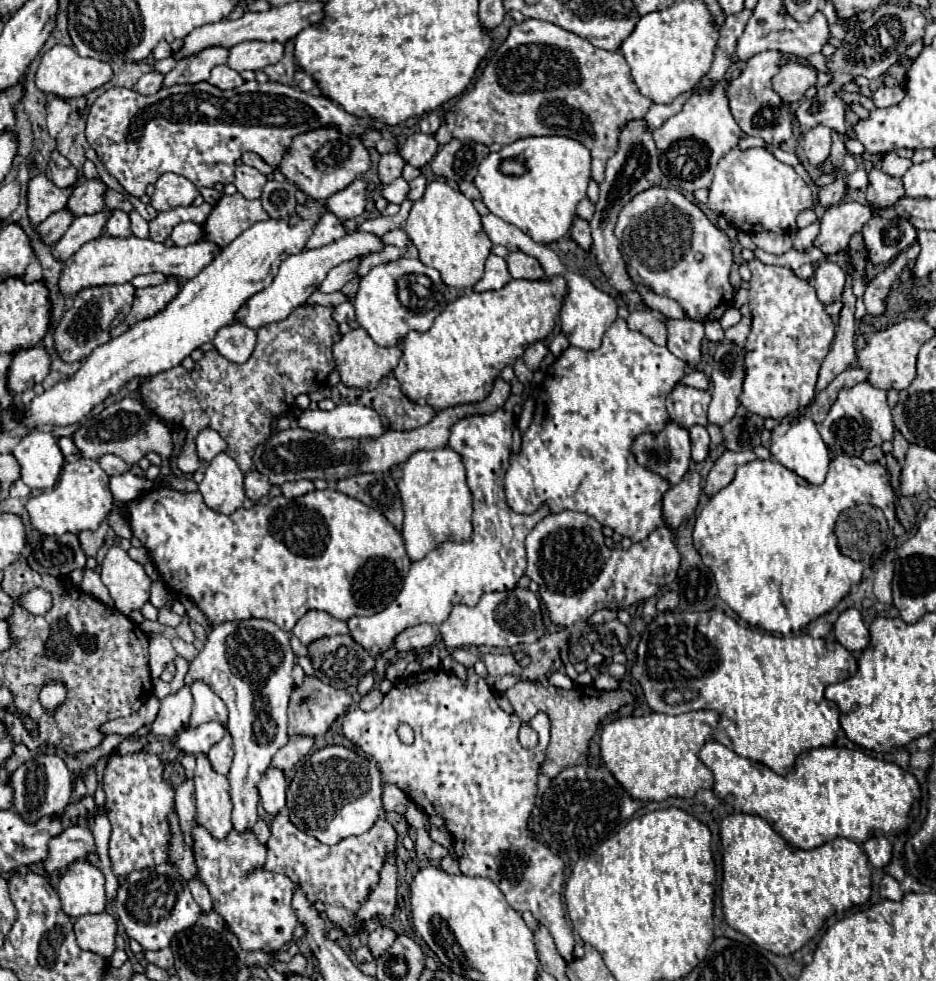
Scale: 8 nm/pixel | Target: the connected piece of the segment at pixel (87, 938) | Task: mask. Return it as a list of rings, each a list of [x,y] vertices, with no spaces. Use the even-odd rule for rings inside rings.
[[[87,914],[79,916],[73,924],[77,944],[81,950],[91,950],[103,958],[109,958],[115,950],[117,922],[111,914]]]

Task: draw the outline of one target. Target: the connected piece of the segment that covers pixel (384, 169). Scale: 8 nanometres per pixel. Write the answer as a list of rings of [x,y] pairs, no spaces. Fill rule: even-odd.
[[[387,152],[387,154],[381,154],[381,160],[379,160],[379,180],[383,184],[389,184],[391,180],[399,178],[401,176],[401,170],[403,170],[403,158],[399,156],[399,152]]]

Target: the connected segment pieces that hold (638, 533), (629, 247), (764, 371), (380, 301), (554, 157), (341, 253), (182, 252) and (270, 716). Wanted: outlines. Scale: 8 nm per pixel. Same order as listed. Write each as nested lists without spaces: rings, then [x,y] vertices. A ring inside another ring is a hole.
[[[617,318],[611,328],[605,332],[603,336],[603,342],[597,350],[583,350],[583,348],[575,348],[575,346],[569,346],[557,360],[555,364],[547,370],[545,374],[545,380],[539,388],[539,396],[535,400],[535,414],[533,414],[533,420],[531,420],[531,426],[527,428],[527,432],[521,436],[521,450],[515,454],[511,452],[509,456],[509,468],[505,472],[505,478],[503,478],[503,488],[505,488],[505,500],[507,500],[507,506],[517,512],[517,514],[533,514],[543,502],[549,504],[551,512],[563,512],[563,510],[575,510],[575,512],[585,512],[593,518],[597,518],[603,526],[609,526],[613,528],[615,532],[619,532],[621,536],[627,536],[631,538],[631,542],[643,542],[657,526],[663,526],[665,524],[665,518],[663,518],[663,494],[669,490],[669,484],[667,480],[663,480],[661,476],[655,476],[653,472],[647,472],[645,468],[639,468],[639,464],[635,464],[635,458],[631,456],[629,452],[629,446],[631,446],[631,440],[643,432],[655,432],[655,428],[663,428],[663,424],[667,422],[667,410],[665,410],[665,398],[667,394],[675,388],[675,384],[681,380],[685,372],[685,362],[675,358],[667,346],[657,346],[653,344],[647,336],[643,336],[641,332],[633,332],[629,330],[627,322],[623,318]]]
[[[661,186],[643,190],[619,212],[615,236],[619,238],[623,262],[631,280],[647,286],[655,294],[679,302],[689,318],[707,322],[715,308],[717,318],[721,318],[721,314],[731,306],[731,240],[681,192]],[[697,254],[701,254],[701,260],[697,260]]]
[[[757,258],[747,264],[753,274],[749,280],[753,326],[745,342],[747,376],[739,402],[761,418],[783,420],[815,398],[817,372],[831,348],[835,324],[815,296],[815,288],[791,268],[767,266]]]
[[[399,258],[375,266],[361,278],[355,294],[355,318],[369,332],[379,346],[395,346],[409,330],[425,332],[431,328],[435,316],[453,300],[449,286],[441,280],[435,268],[425,266],[421,260]]]
[[[533,136],[503,146],[499,152],[491,152],[479,166],[475,186],[491,214],[517,226],[535,242],[551,244],[569,232],[575,206],[585,198],[589,180],[591,154],[581,142],[567,136]],[[507,158],[523,162],[525,172],[521,176],[503,174],[501,162]]]
[[[353,230],[353,232],[347,232],[343,238],[323,246],[323,248],[317,248],[317,250],[303,250],[299,254],[291,254],[283,260],[275,280],[263,290],[259,292],[259,296],[253,296],[251,300],[247,300],[247,308],[243,308],[243,312],[239,312],[239,320],[257,330],[265,324],[271,324],[271,322],[279,322],[283,318],[287,318],[297,306],[301,306],[315,290],[317,286],[325,280],[327,272],[343,262],[349,262],[353,258],[363,258],[363,256],[371,256],[371,254],[377,254],[385,248],[383,240],[371,232],[363,232],[363,230]]]
[[[99,236],[87,244],[81,246],[79,252],[75,252],[61,270],[59,276],[59,292],[63,298],[73,298],[85,288],[93,286],[107,286],[107,284],[125,284],[137,274],[149,274],[149,272],[163,272],[173,274],[177,278],[191,278],[195,272],[201,272],[203,266],[207,266],[219,248],[211,242],[195,242],[189,246],[173,246],[167,248],[163,244],[157,244],[153,240],[141,240],[135,236],[129,238],[113,238],[113,236]]]
[[[249,618],[237,622],[217,624],[207,636],[205,648],[191,662],[185,682],[203,680],[229,710],[227,730],[233,738],[233,764],[227,774],[233,802],[233,830],[239,834],[253,828],[257,822],[259,792],[257,784],[279,748],[289,740],[287,736],[287,704],[295,688],[291,668],[295,654],[289,646],[289,634],[271,620]]]

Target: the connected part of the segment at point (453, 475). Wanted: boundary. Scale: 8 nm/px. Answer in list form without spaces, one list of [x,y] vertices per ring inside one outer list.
[[[449,446],[439,450],[419,450],[401,468],[403,476],[397,482],[403,506],[403,540],[411,562],[423,560],[437,544],[445,540],[469,540],[471,538],[471,514],[473,496],[467,486],[465,466],[461,456]]]

